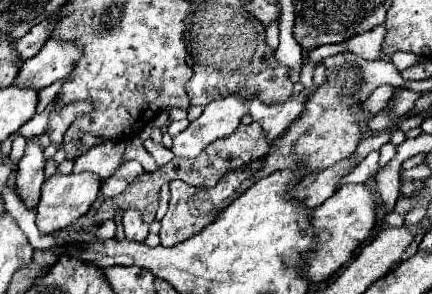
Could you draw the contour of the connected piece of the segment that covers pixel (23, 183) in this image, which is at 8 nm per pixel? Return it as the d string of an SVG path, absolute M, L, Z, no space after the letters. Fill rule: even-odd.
M28 140L26 154L18 164L16 176L16 194L28 208L36 208L40 200L40 188L44 184L44 164L46 160L42 156L42 148Z

